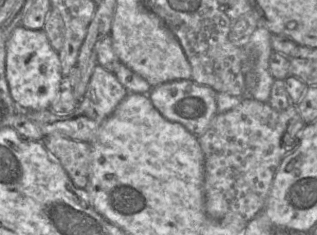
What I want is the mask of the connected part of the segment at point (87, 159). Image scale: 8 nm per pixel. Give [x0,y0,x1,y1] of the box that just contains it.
[41,132,91,188]

